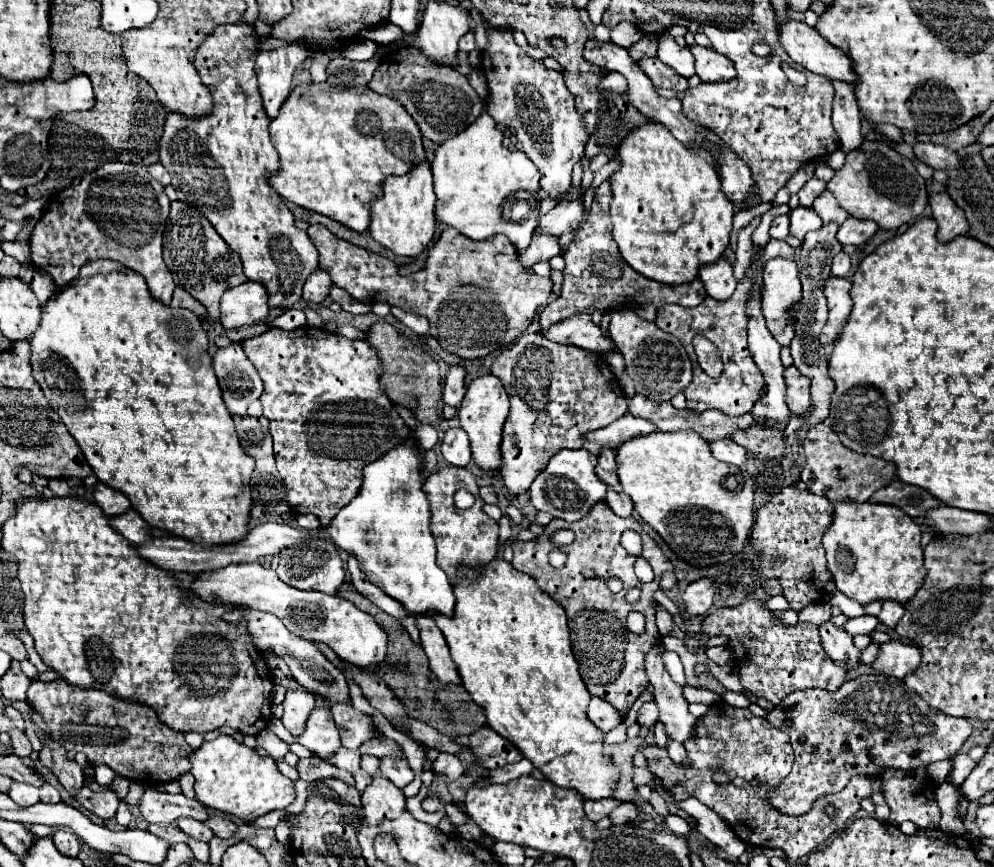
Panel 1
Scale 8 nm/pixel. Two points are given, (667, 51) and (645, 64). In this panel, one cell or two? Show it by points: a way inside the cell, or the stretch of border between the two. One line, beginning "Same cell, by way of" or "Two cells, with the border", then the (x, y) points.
Two cells, with the border (656, 56), (659, 61), (672, 67), (679, 75), (688, 79)

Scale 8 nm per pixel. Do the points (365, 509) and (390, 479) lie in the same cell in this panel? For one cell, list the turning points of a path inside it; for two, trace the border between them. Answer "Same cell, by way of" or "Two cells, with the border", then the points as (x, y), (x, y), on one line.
Same cell, by way of (376, 491)

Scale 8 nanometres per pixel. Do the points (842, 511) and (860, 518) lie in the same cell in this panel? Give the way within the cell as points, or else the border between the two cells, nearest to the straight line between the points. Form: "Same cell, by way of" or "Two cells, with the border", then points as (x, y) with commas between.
Same cell, by way of (851, 515)

